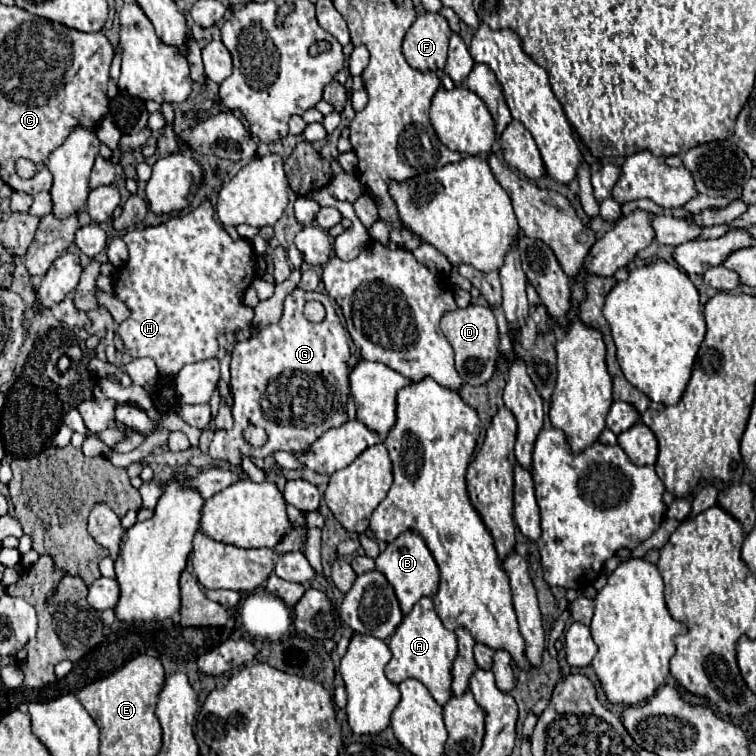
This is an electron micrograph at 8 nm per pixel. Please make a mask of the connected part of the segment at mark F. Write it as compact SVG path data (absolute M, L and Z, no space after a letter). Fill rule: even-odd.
M423 14L409 28L403 40L403 54L411 68L435 72L447 64L451 28L441 14Z

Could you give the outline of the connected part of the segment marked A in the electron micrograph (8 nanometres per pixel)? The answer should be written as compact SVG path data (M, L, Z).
M421 598L413 606L413 610L395 630L395 634L387 640L387 646L393 658L385 668L385 676L393 684L401 684L407 678L415 678L427 686L437 704L443 706L451 698L451 668L457 656L457 638L451 630L443 626L439 616L435 614L431 598Z

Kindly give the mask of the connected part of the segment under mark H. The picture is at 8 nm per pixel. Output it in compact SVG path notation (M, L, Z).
M203 202L199 208L195 208L193 212L189 214L179 214L171 220L167 220L165 224L159 224L159 226L149 226L149 228L143 228L143 230L129 230L125 232L123 236L127 248L129 248L129 260L127 264L117 272L117 280L115 280L115 290L117 290L117 296L131 308L131 316L119 324L119 334L129 350L129 354L133 358L141 358L141 356L149 356L157 362L157 368L161 374L177 374L185 364L191 364L191 362L197 362L197 360L205 360L205 358L213 358L217 356L217 334L221 332L235 332L235 330L241 330L241 328L247 328L253 320L253 308L247 308L243 304L243 292L249 288L249 284L253 282L255 278L255 252L253 252L253 246L251 242L243 240L243 238L231 238L223 226L219 222L215 222L213 218L213 206L209 202Z

